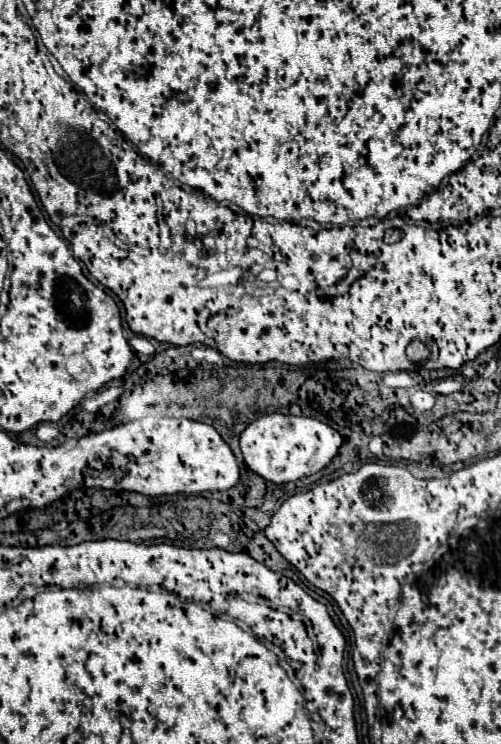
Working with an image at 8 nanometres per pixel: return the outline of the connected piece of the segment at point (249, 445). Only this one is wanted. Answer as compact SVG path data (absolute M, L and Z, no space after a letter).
M267 414L253 420L241 434L239 444L245 458L245 464L259 476L269 482L283 484L311 476L325 468L341 446L341 436L337 430L305 416L285 416L285 414Z

